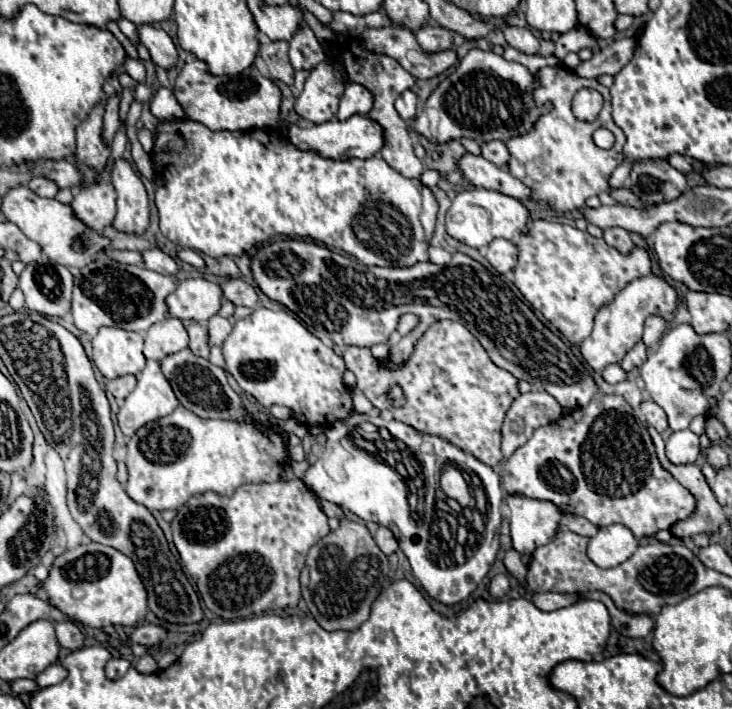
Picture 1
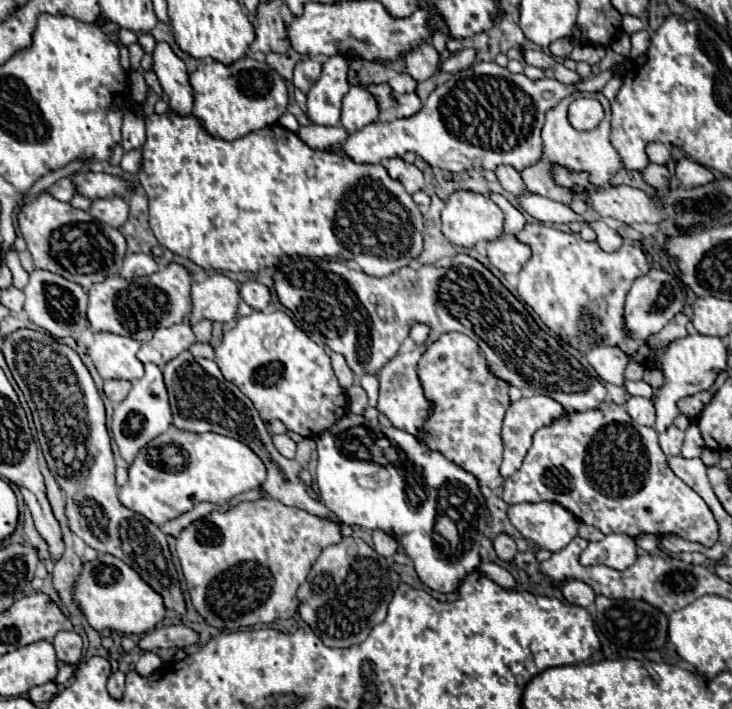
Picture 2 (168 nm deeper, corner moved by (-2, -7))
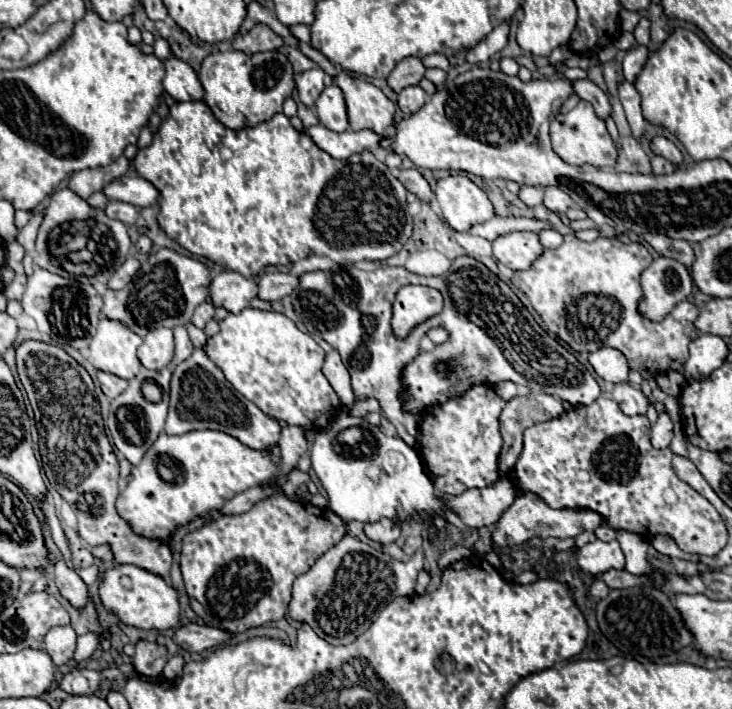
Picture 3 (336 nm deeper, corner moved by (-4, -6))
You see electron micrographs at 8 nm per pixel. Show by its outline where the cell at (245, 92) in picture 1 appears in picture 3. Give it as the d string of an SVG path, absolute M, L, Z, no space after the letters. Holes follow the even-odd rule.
M218 51L202 61L198 79L204 87L204 103L228 129L254 127L282 113L282 103L294 91L292 65L280 51L246 55L242 51Z

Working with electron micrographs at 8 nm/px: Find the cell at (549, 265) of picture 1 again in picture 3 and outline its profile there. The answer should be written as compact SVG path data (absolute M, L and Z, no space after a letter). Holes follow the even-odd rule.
M574 233L564 235L564 243L558 249L544 249L544 253L526 271L516 271L512 283L526 293L536 313L546 323L548 331L566 341L574 351L596 351L600 347L614 347L622 351L630 363L630 369L640 371L644 379L654 379L670 369L682 371L682 363L688 359L688 343L696 339L698 331L694 319L698 309L690 301L682 301L662 321L652 323L638 313L638 299L642 297L640 273L652 263L652 255L642 243L622 243L620 239L598 237L592 243L576 239Z

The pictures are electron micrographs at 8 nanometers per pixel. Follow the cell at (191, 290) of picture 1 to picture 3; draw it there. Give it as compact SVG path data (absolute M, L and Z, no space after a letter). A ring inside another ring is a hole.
M222 271L216 275L208 289L214 307L224 307L228 313L240 313L258 293L258 287L252 279L246 279L234 271Z

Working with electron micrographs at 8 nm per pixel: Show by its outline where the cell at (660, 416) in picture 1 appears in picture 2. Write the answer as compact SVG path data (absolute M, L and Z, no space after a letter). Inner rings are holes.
M632 396L626 400L624 404L626 412L632 416L632 420L636 424L644 424L644 426L654 426L654 404L648 398L640 398L640 396Z

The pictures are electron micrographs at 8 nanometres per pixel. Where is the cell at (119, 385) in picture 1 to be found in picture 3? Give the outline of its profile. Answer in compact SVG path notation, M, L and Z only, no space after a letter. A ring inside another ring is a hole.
M98 371L98 379L100 379L100 387L102 387L102 391L104 391L104 395L108 399L116 399L116 395L120 395L128 387L126 379L120 379L120 377L112 375L112 373Z

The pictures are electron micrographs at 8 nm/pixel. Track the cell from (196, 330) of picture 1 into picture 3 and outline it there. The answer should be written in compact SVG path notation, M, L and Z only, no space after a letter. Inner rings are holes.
M202 303L200 307L196 307L194 311L194 317L192 317L192 325L198 327L198 329L204 329L206 323L214 317L214 305L212 303Z

